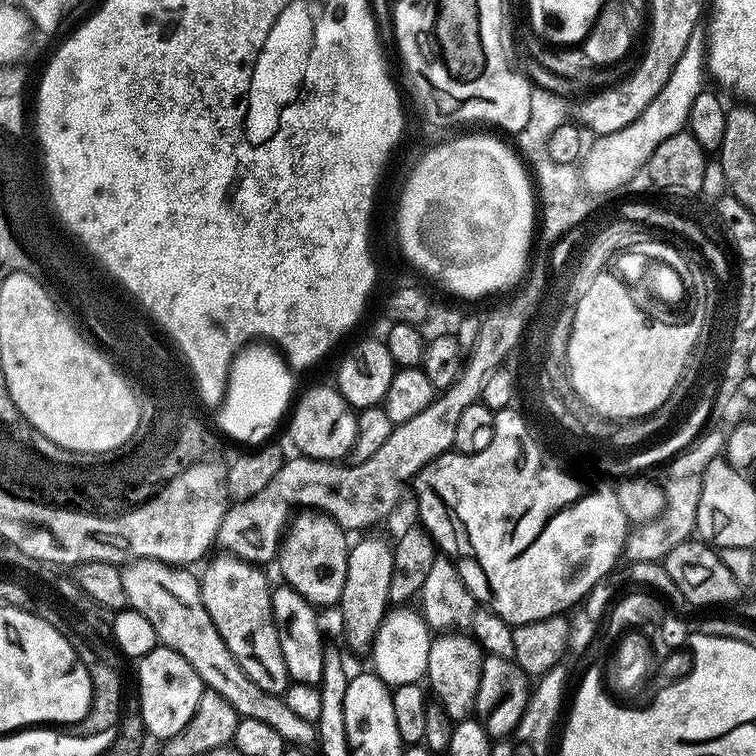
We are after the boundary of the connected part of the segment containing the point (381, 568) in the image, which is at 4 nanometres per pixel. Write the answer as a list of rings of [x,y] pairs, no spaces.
[[[380,538],[356,541],[349,549],[346,583],[340,595],[338,611],[342,618],[347,646],[354,652],[367,653],[379,626],[390,608],[390,580],[393,570],[393,547]]]

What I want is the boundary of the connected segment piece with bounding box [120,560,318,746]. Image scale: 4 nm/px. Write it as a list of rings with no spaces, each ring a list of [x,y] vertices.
[[[134,560],[123,565],[120,573],[122,586],[126,586],[128,604],[135,606],[142,614],[146,614],[146,618],[150,618],[150,626],[154,626],[157,641],[161,645],[179,650],[182,658],[186,658],[186,662],[194,666],[205,689],[222,694],[234,706],[237,716],[258,718],[261,722],[274,726],[274,730],[278,730],[278,734],[282,734],[282,738],[289,745],[315,745],[318,740],[315,723],[294,714],[284,698],[259,688],[242,670],[242,666],[238,666],[234,654],[230,654],[228,648],[223,646],[188,648],[192,640],[184,636],[183,628],[188,628],[191,624],[197,624],[200,627],[196,636],[202,643],[210,643],[214,640],[214,636],[212,619],[205,610],[204,603],[200,601],[199,583],[195,579],[191,580],[184,572],[187,571],[183,567],[163,564],[160,560]]]

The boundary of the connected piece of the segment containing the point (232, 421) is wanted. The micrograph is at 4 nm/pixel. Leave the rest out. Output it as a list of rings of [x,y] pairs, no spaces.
[[[252,342],[241,348],[228,370],[228,389],[215,413],[217,426],[230,439],[248,444],[244,446],[260,446],[268,442],[276,427],[279,424],[281,427],[282,421],[289,415],[294,400],[292,375],[293,369],[275,347],[264,342]]]

